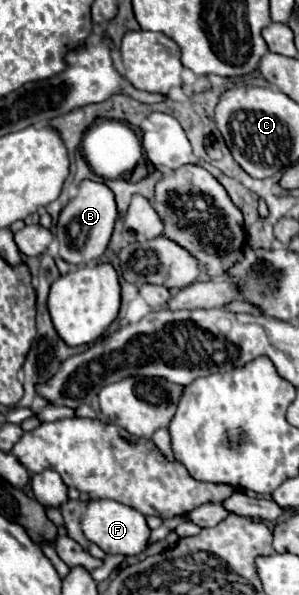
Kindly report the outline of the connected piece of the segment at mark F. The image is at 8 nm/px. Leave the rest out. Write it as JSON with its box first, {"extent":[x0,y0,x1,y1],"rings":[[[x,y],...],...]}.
{"extent":[82,499,150,555],"rings":[[[110,499],[88,503],[84,511],[82,531],[86,539],[96,543],[104,553],[118,553],[118,555],[140,555],[148,547],[148,537],[150,537],[150,527],[140,511]]]}

